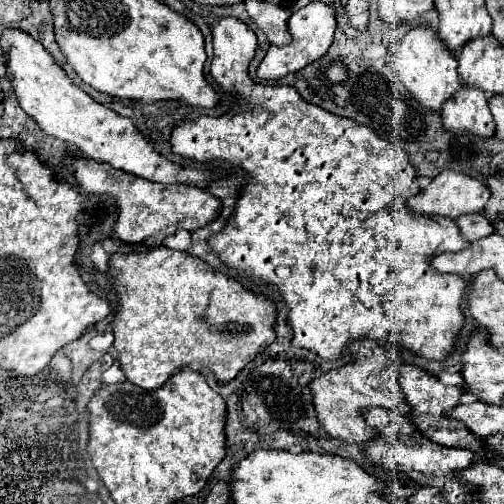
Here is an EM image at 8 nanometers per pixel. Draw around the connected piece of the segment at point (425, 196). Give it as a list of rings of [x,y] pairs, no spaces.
[[[442,171],[440,175],[436,175],[430,181],[430,185],[426,189],[422,189],[418,195],[408,199],[408,207],[414,213],[444,215],[444,217],[456,219],[466,213],[480,213],[488,199],[490,199],[490,189],[486,189],[486,185],[482,185],[478,179],[458,173],[458,171]]]

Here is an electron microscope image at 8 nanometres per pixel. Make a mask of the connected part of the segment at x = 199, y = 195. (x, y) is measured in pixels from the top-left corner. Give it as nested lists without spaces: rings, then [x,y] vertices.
[[[66,155],[64,157],[66,169],[70,169],[76,177],[76,183],[86,193],[106,193],[116,199],[118,207],[118,219],[114,223],[112,235],[124,243],[142,243],[146,241],[148,247],[156,247],[162,243],[164,237],[176,233],[176,229],[194,231],[198,227],[204,227],[206,223],[214,221],[220,211],[220,199],[210,195],[208,191],[196,187],[196,185],[164,185],[156,181],[148,181],[142,177],[136,177],[132,173],[114,169],[108,163],[94,161],[82,155]]]

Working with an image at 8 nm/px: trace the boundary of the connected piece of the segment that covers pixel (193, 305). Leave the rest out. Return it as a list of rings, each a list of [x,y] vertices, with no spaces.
[[[160,245],[156,249],[146,249],[140,253],[114,253],[108,261],[108,269],[92,271],[92,277],[98,285],[108,285],[110,289],[114,289],[118,297],[118,311],[110,323],[116,361],[120,363],[126,379],[142,389],[158,389],[180,367],[196,365],[210,365],[210,371],[218,381],[230,381],[256,353],[260,353],[276,339],[276,307],[270,299],[254,295],[238,281],[234,281],[233,277],[216,271],[206,261],[186,251],[172,251]]]

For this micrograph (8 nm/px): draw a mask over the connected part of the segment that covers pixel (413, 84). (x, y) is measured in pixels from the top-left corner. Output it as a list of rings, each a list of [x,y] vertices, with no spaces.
[[[424,27],[408,31],[402,37],[398,51],[394,55],[394,71],[398,73],[406,91],[414,97],[418,105],[422,105],[428,111],[436,111],[436,113],[442,111],[442,105],[448,99],[452,99],[458,87],[462,85],[456,69],[458,69],[456,57],[446,47],[442,47],[442,41],[438,41],[434,31],[424,29]]]

